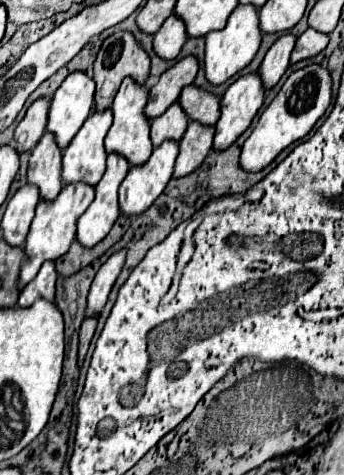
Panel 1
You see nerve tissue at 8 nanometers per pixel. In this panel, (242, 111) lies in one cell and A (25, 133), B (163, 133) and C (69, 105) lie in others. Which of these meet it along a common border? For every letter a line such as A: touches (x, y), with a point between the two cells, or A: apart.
A: apart
B: apart
C: apart

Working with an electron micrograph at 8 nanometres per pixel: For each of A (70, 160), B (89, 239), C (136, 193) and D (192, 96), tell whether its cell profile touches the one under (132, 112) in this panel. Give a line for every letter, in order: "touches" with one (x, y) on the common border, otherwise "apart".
A: touches (108, 130)
B: touches (121, 156)
C: touches (144, 162)
D: apart

